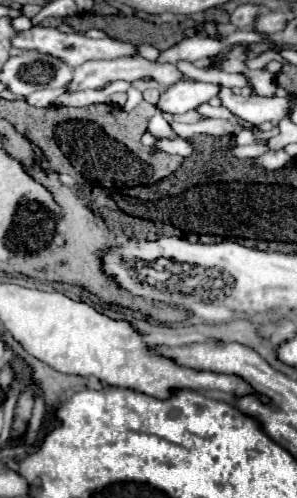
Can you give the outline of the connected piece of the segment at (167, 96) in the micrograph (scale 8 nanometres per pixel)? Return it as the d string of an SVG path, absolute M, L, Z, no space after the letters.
M185 81L185 83L175 83L171 87L167 87L159 101L157 101L157 109L163 113L187 113L195 107L199 107L201 103L207 103L211 97L215 97L219 91L219 87L215 83L201 83L201 81Z

